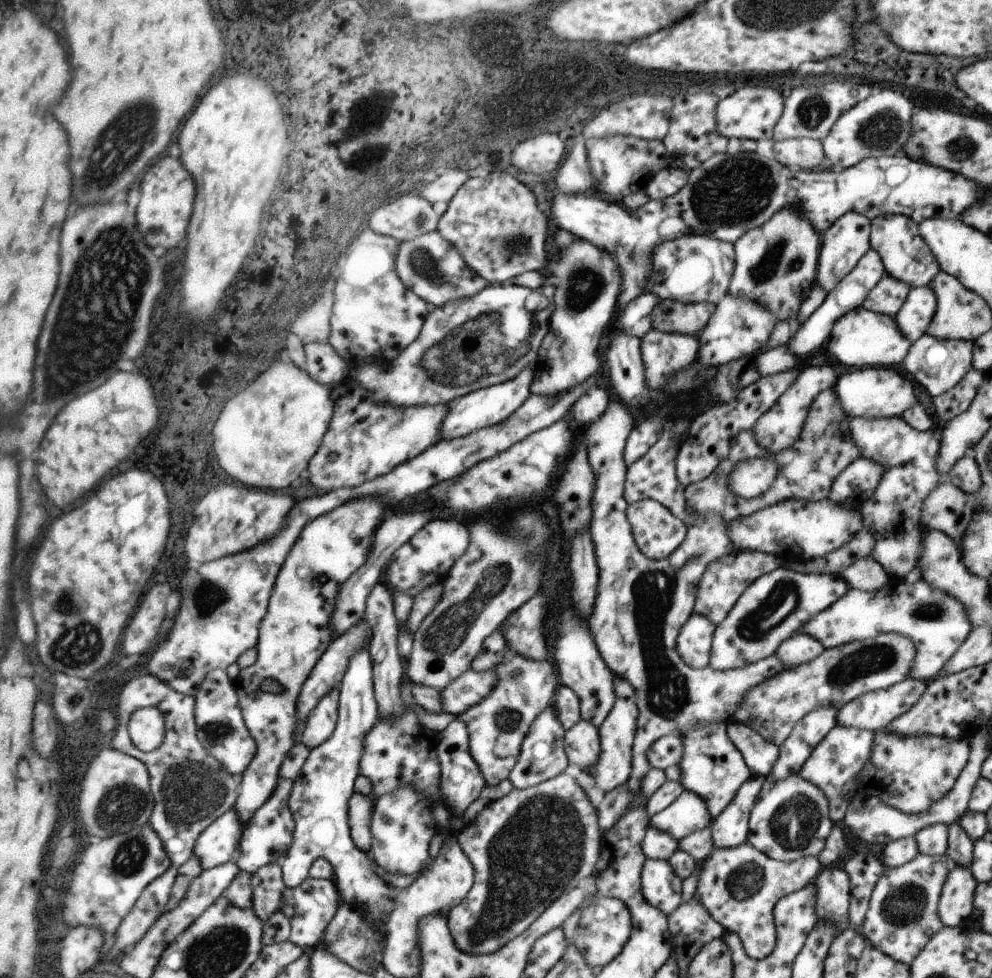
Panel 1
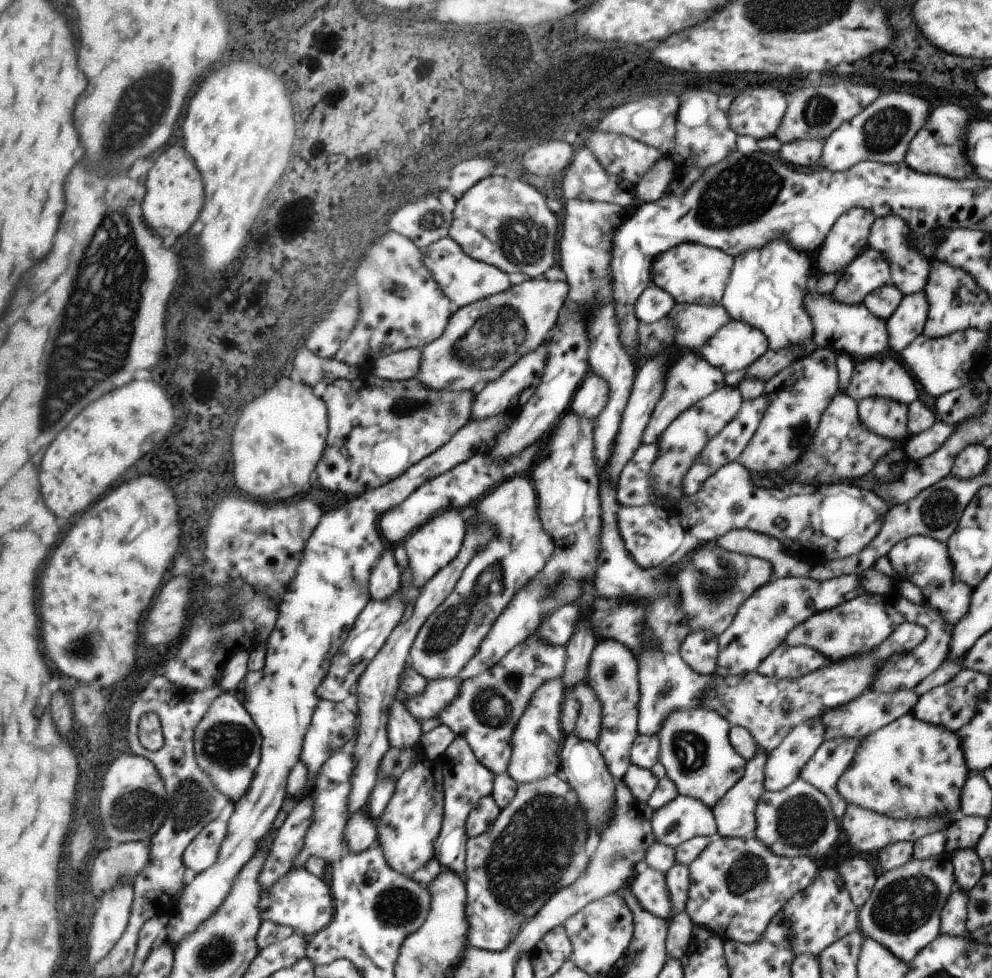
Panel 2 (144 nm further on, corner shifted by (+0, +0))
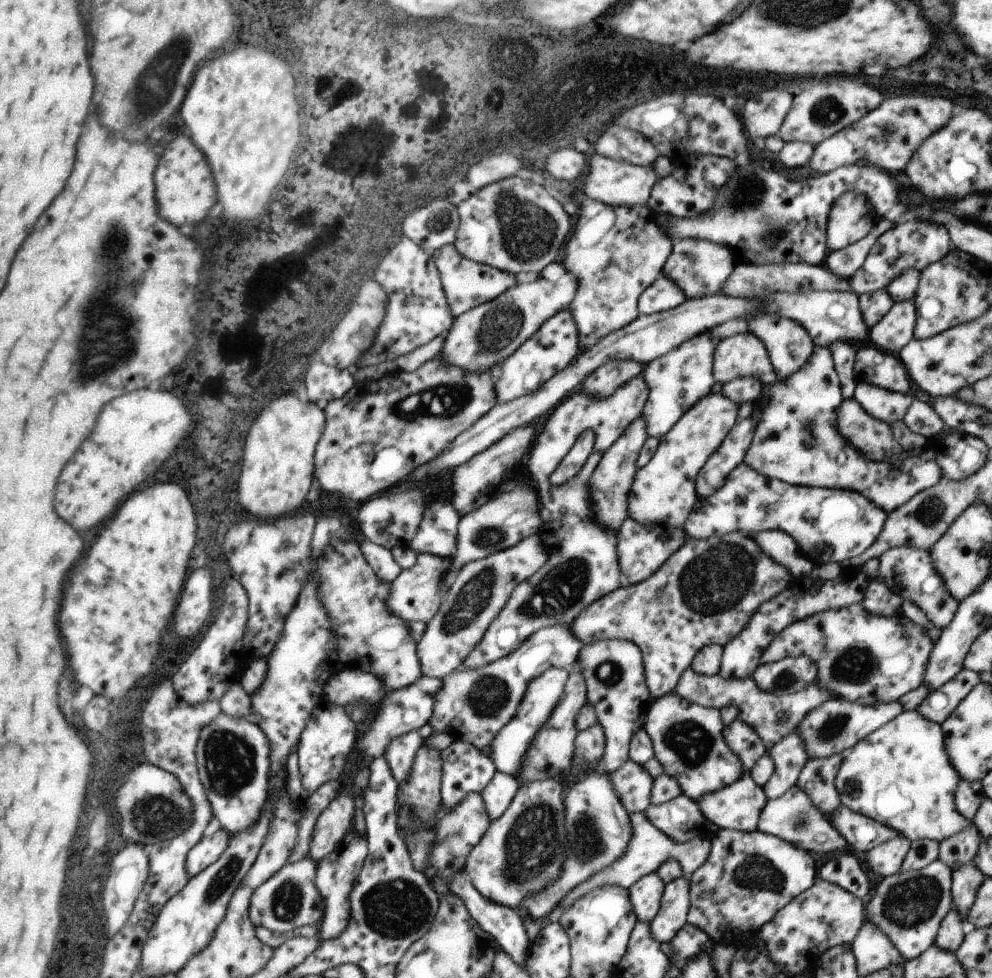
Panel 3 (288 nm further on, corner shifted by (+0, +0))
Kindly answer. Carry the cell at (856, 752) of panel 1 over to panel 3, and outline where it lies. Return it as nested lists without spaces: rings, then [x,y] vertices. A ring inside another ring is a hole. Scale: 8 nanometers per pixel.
[[[835,754],[823,760],[807,760],[807,764],[799,772],[799,780],[795,786],[799,786],[811,804],[819,808],[819,812],[831,816],[835,808],[839,808],[839,792],[835,788],[835,778],[839,774],[839,768],[843,764],[843,756]]]

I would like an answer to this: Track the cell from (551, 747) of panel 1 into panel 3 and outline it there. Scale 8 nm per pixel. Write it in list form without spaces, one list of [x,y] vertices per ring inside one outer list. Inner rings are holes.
[[[549,668],[537,680],[531,680],[531,688],[527,688],[527,696],[523,696],[523,704],[519,704],[519,712],[515,712],[515,720],[511,720],[511,724],[507,724],[507,728],[503,728],[499,736],[495,736],[495,744],[491,744],[489,758],[495,764],[497,772],[517,776],[523,756],[531,744],[531,738],[535,738],[541,726],[545,726],[549,714],[553,714],[553,710],[557,708],[557,702],[563,696],[567,678],[569,678],[569,670]]]

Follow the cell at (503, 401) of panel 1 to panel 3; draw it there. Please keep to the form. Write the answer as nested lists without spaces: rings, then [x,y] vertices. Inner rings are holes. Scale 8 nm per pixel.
[[[569,308],[559,310],[525,344],[521,344],[511,356],[507,356],[507,360],[499,364],[499,370],[497,370],[499,376],[495,380],[499,404],[507,404],[507,400],[513,400],[537,390],[543,382],[547,382],[551,376],[555,376],[565,366],[569,366],[579,356],[579,350],[581,350],[579,332],[571,316],[571,310]]]

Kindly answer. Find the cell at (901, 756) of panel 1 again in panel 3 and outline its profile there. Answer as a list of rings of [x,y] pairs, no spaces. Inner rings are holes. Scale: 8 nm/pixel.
[[[901,712],[899,716],[895,716],[895,720],[869,734],[865,740],[861,740],[841,756],[843,764],[835,778],[835,788],[839,792],[841,804],[899,832],[901,838],[907,838],[911,842],[933,840],[941,844],[943,840],[949,840],[951,836],[957,836],[971,826],[971,820],[967,820],[955,808],[955,788],[961,782],[961,776],[949,760],[941,724],[923,718],[919,712]]]

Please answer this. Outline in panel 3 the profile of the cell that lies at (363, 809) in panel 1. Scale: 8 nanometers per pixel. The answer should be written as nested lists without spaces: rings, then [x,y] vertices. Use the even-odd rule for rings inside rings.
[[[351,828],[351,832],[337,846],[337,850],[331,856],[327,856],[327,860],[319,862],[317,884],[319,884],[319,890],[323,892],[323,898],[325,898],[325,916],[323,916],[323,922],[319,924],[319,936],[323,938],[323,942],[339,940],[343,936],[343,932],[349,930],[349,924],[351,924],[351,918],[353,918],[353,914],[351,914],[353,912],[351,894],[355,890],[357,876],[363,868],[365,858],[369,858],[369,830],[363,836],[359,836],[355,832],[355,828]]]

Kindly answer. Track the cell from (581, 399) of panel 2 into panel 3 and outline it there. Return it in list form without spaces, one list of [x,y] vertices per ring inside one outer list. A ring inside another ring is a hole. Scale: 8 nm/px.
[[[613,360],[607,364],[601,364],[595,372],[591,372],[583,380],[583,388],[591,392],[593,396],[611,396],[615,388],[619,388],[623,382],[627,384],[629,378],[639,376],[641,364],[635,360]]]

